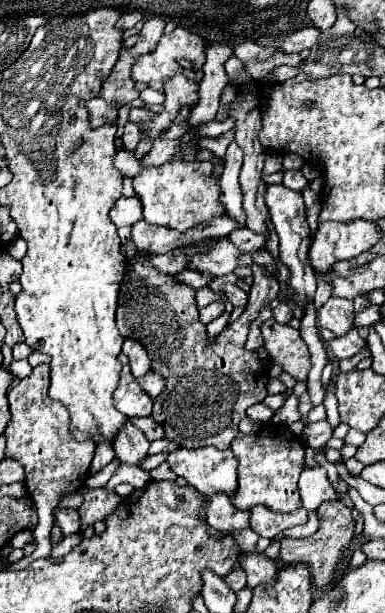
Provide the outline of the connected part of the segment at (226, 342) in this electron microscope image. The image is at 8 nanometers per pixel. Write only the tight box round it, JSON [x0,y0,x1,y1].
[116,252,280,450]

